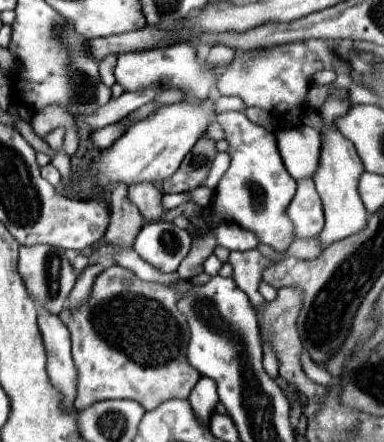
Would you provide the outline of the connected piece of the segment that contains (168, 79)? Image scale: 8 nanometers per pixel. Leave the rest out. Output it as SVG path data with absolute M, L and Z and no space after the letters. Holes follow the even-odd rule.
M177 43L169 47L159 47L159 49L143 49L143 51L133 51L133 53L123 53L117 59L115 67L115 79L125 91L135 91L151 83L167 83L169 87L179 87L187 95L193 95L197 99L207 99L213 91L213 85L217 77L223 71L209 69L207 65L197 61L195 45L191 43ZM181 51L181 53L179 53Z

